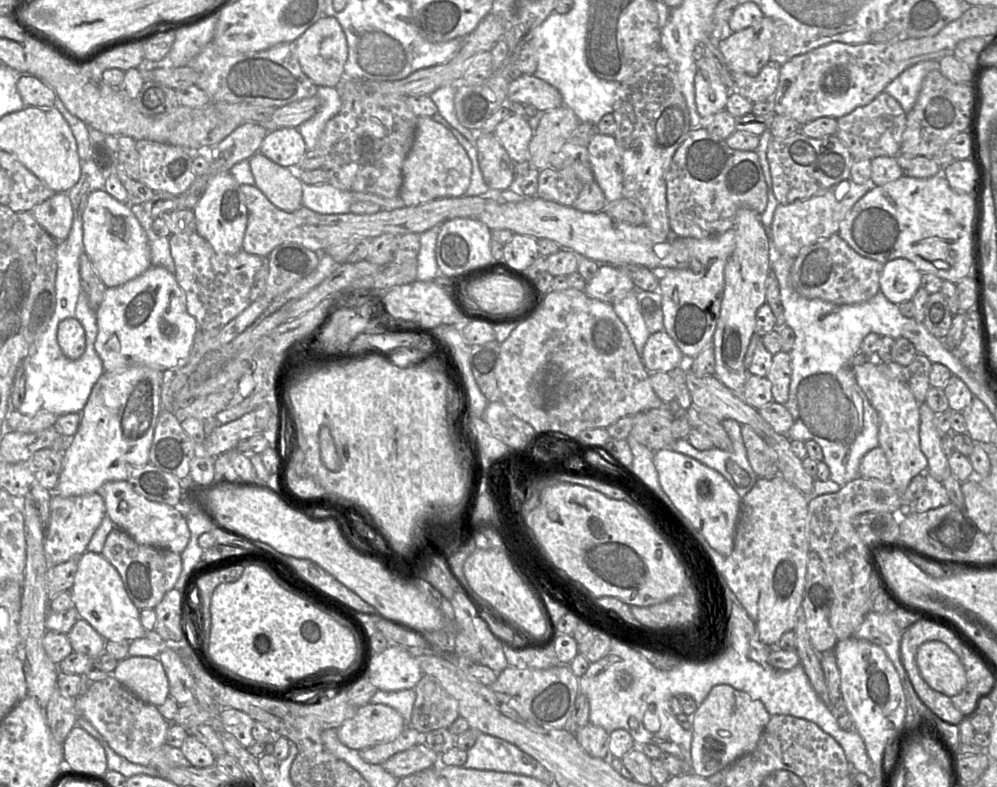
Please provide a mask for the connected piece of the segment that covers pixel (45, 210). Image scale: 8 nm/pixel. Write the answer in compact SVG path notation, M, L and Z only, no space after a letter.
M55 193L36 205L31 214L56 242L63 242L69 236L73 224L73 209L66 193Z

